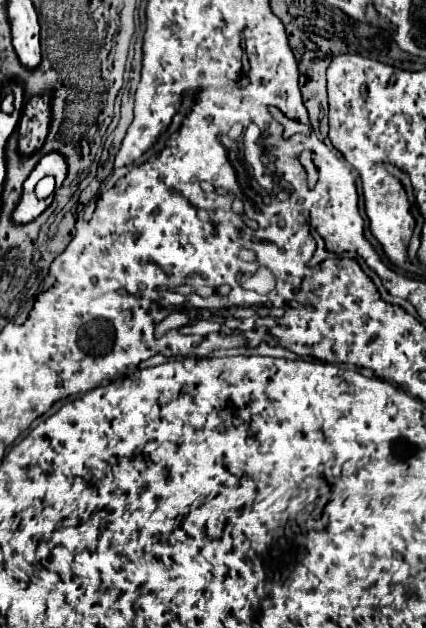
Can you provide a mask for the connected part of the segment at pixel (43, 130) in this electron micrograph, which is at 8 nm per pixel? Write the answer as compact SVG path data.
M32 97L18 123L18 151L22 157L34 155L48 135L50 125L50 101L46 97Z

